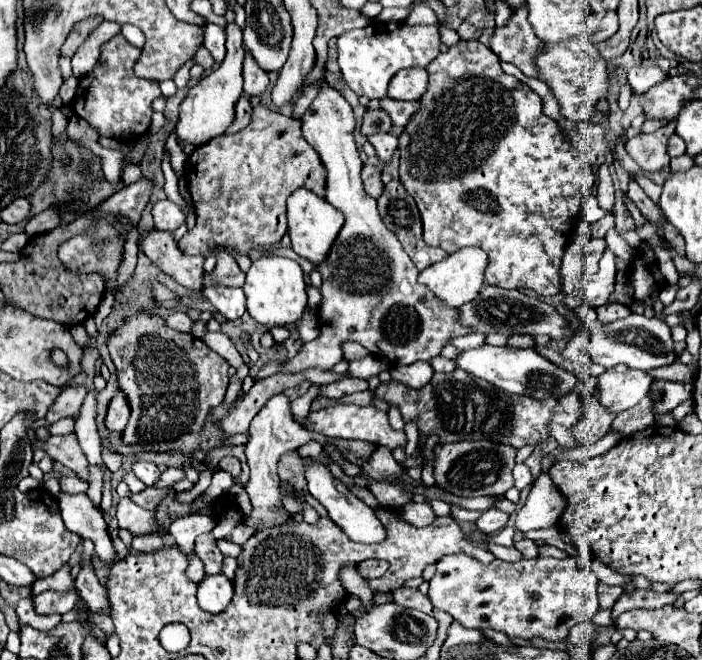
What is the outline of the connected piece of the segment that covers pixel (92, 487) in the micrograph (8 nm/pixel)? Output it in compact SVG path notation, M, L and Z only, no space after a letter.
M89 466L89 481L87 495L94 504L96 508L100 507L102 500L102 486L103 486L103 476L104 471L98 466Z

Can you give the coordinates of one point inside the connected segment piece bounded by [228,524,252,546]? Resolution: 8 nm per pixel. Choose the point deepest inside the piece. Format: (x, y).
(240, 535)

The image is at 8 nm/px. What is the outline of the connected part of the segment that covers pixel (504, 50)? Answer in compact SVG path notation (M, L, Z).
M524 6L514 8L508 22L504 26L496 26L494 34L490 36L490 48L494 50L494 54L498 54L500 60L504 60L504 62L516 64L526 76L534 76L534 66L530 66L530 50L534 50L534 46L538 46L538 36L534 34L534 30L526 18Z

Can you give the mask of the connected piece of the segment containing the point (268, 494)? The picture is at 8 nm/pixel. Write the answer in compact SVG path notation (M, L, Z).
M276 394L268 400L268 404L256 414L256 418L250 424L250 442L246 444L246 458L248 458L248 466L250 466L250 480L246 484L246 492L250 496L252 502L252 512L246 516L244 524L254 528L254 530L264 530L264 528L274 528L286 522L292 522L292 516L284 510L282 498L292 496L290 492L286 492L282 488L282 482L278 478L276 472L276 464L278 458L288 452L288 450L296 450L302 444L316 440L322 440L322 434L310 434L310 430L302 428L298 422L294 422L292 412L290 412L290 402L284 394Z

